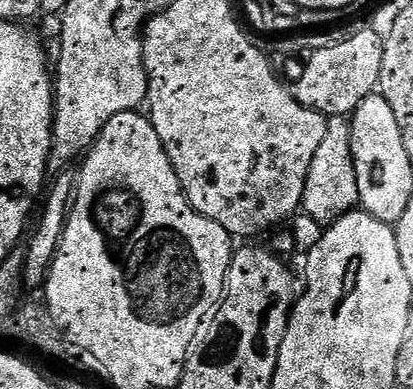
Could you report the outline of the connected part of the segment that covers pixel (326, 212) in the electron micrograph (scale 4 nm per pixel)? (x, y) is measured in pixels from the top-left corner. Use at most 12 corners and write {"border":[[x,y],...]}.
{"border":[[326,122],[302,209],[326,227],[357,205],[350,122]]}

